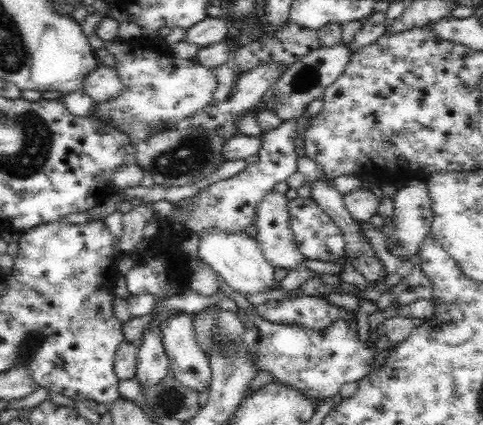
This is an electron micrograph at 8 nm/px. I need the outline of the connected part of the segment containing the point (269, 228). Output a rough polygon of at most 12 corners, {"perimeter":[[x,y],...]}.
{"perimeter":[[267,194],[255,239],[273,267],[308,270],[286,194]]}

